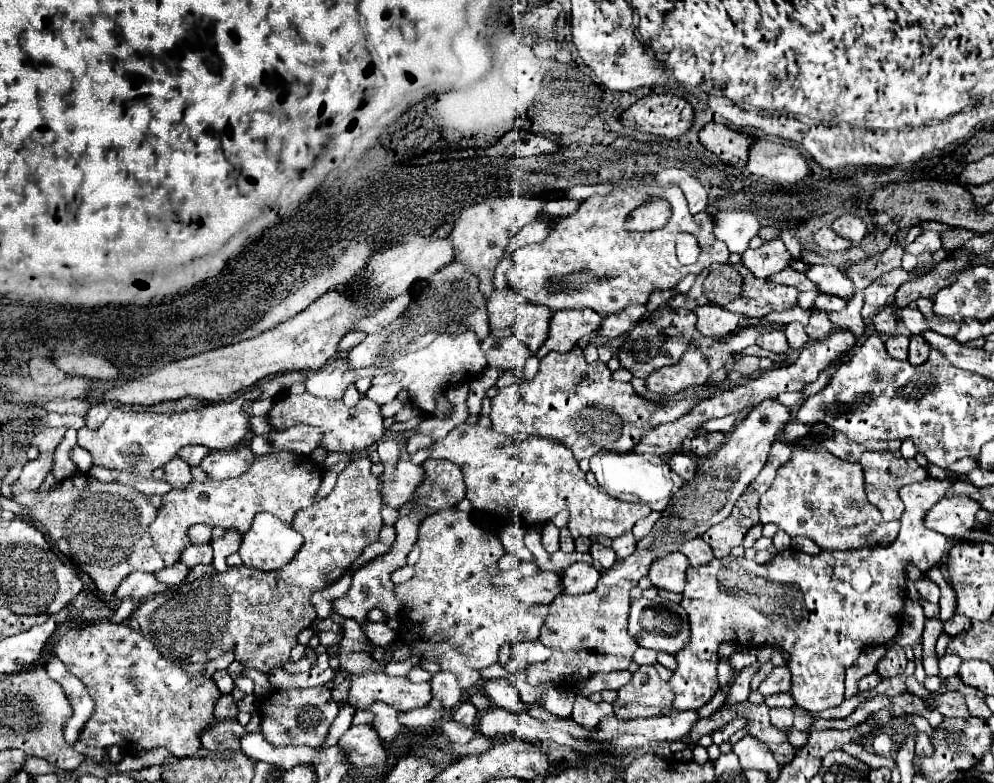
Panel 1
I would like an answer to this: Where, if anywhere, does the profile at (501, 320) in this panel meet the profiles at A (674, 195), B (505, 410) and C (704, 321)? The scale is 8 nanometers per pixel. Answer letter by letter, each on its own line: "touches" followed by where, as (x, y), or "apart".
A: touches (515, 291)
B: apart
C: apart

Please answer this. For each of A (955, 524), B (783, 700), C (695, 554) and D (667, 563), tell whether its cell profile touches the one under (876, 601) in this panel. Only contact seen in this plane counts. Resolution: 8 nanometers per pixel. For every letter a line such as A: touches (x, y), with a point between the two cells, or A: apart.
A: touches (936, 530)
B: touches (792, 697)
C: touches (702, 564)
D: touches (686, 579)

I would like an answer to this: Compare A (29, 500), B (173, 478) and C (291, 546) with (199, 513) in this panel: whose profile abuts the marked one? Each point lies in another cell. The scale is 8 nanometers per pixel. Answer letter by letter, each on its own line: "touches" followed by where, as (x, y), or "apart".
A: touches (152, 542)
B: touches (183, 487)
C: touches (267, 512)

